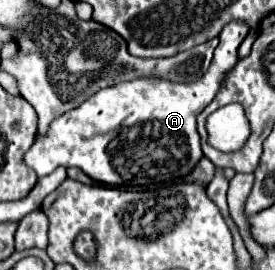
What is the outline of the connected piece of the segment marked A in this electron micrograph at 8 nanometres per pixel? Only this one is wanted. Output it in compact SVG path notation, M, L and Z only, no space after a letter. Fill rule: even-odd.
M232 20L232 24L224 26L224 30L219 35L219 45L214 51L210 70L200 80L172 82L160 76L144 76L144 78L120 82L116 86L108 86L96 92L78 108L68 110L64 116L58 116L48 126L48 132L44 136L36 136L32 148L24 156L24 162L30 168L34 168L38 176L46 176L54 172L58 166L64 166L64 168L76 166L82 172L86 172L92 180L108 186L154 188L160 184L176 184L176 180L182 180L202 158L200 134L196 130L196 116L212 102L212 98L220 90L220 82L224 80L224 74L236 64L238 46L246 38L248 30L250 26L240 24L240 20Z

